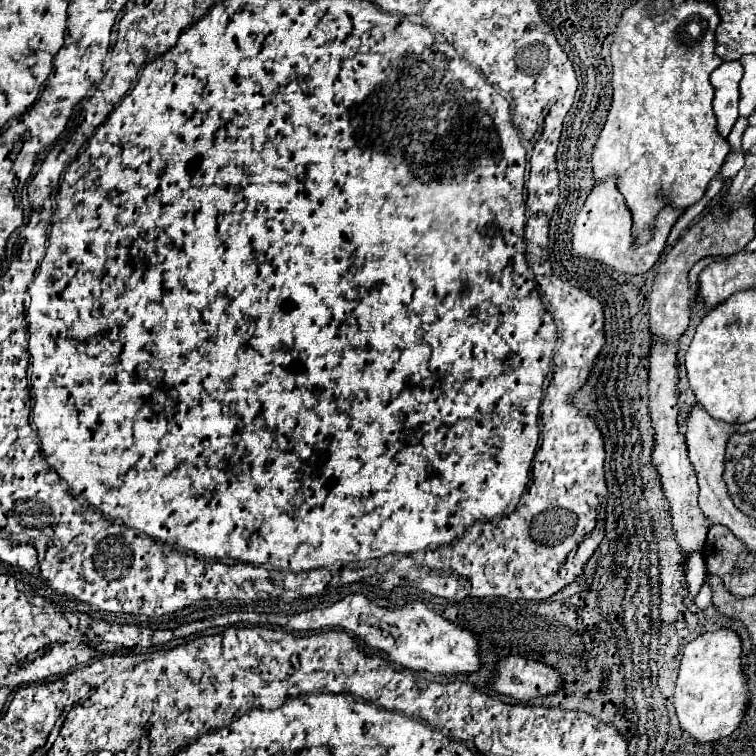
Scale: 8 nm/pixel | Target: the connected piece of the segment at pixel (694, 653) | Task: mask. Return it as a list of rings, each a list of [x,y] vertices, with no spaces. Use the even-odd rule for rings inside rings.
[[[734,628],[704,632],[684,650],[676,682],[674,706],[682,730],[686,730],[698,742],[714,742],[730,736],[746,714],[750,690],[740,654],[742,640]]]

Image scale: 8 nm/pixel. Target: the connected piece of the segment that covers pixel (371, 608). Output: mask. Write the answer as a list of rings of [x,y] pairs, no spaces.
[[[356,594],[346,596],[344,600],[322,610],[320,616],[322,618],[316,620],[320,624],[316,624],[314,628],[344,628],[346,632],[352,632],[358,640],[362,640],[366,646],[384,652],[392,662],[416,672],[426,670],[436,676],[464,672],[472,674],[482,666],[480,642],[476,640],[476,636],[470,630],[436,614],[422,602],[408,604],[396,610],[386,610],[370,602],[366,596]]]

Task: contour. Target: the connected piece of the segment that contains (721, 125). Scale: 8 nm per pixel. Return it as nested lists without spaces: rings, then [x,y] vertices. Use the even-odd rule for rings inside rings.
[[[740,60],[722,62],[710,74],[710,84],[714,86],[712,110],[718,120],[716,130],[722,138],[728,138],[734,122],[738,120],[738,100],[740,100],[738,84],[742,80],[742,74],[744,74],[744,68]]]

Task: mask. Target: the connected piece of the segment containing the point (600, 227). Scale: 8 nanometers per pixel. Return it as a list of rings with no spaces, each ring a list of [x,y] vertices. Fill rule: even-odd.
[[[604,178],[600,182],[594,184],[590,196],[586,198],[584,206],[580,208],[578,216],[576,216],[576,224],[572,230],[572,246],[576,250],[576,254],[580,256],[588,256],[592,260],[604,262],[608,266],[612,266],[614,270],[620,270],[624,274],[644,274],[648,272],[660,258],[668,234],[672,230],[672,226],[676,224],[676,220],[684,214],[684,210],[674,208],[674,206],[664,206],[654,222],[652,222],[652,238],[646,244],[636,244],[634,242],[634,234],[632,234],[632,214],[622,198],[622,194],[616,188],[616,180],[614,178]]]

